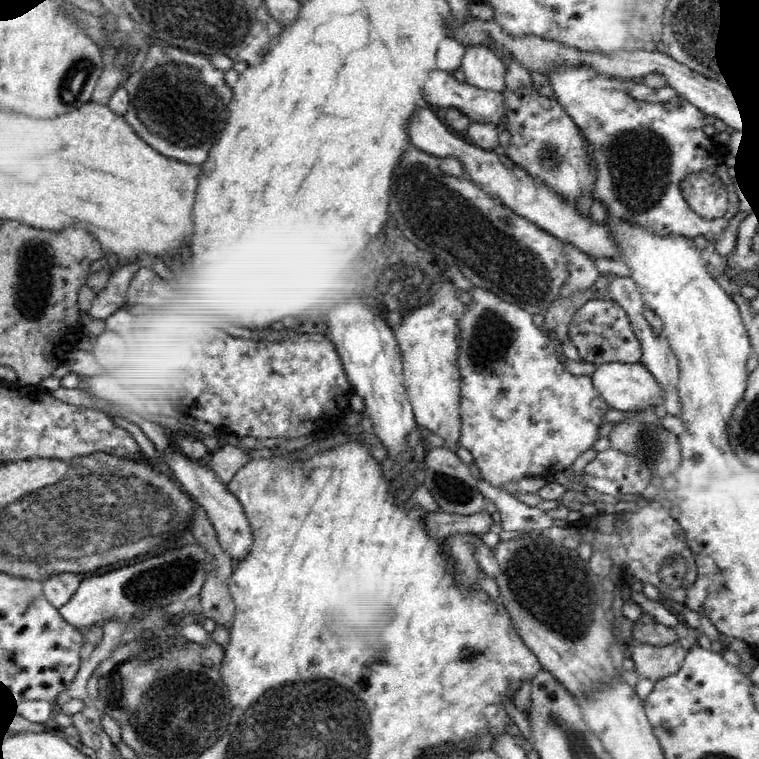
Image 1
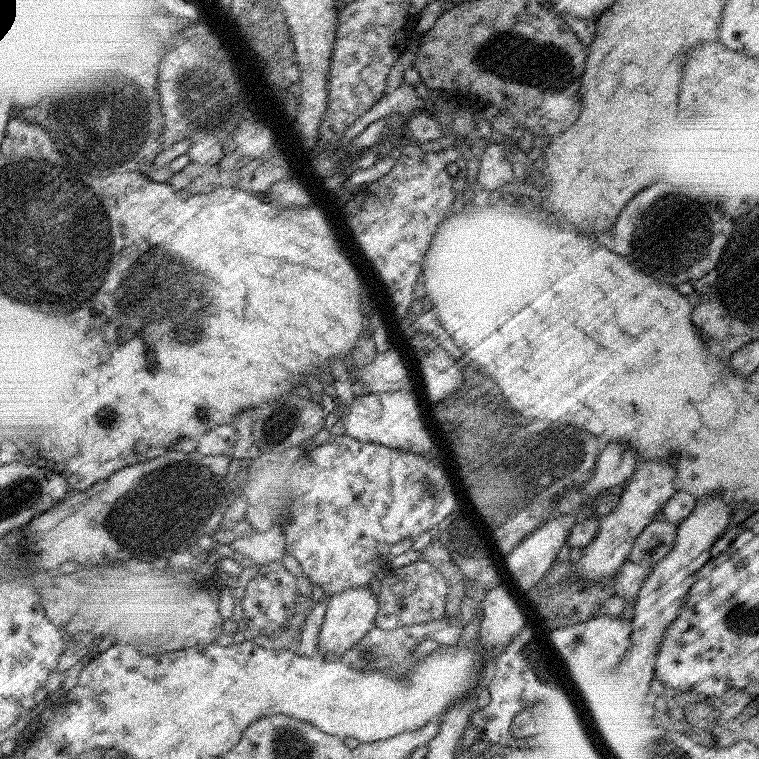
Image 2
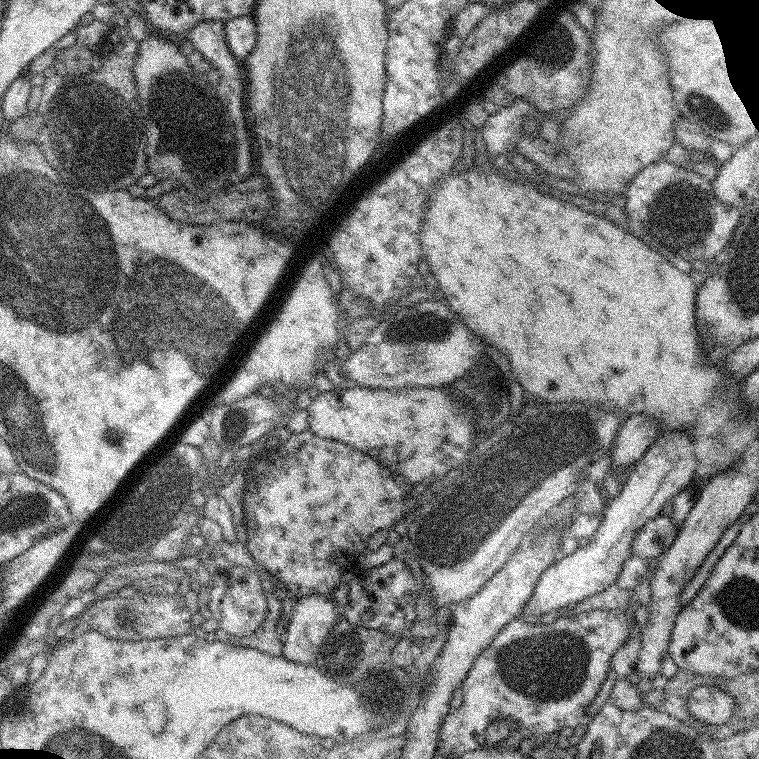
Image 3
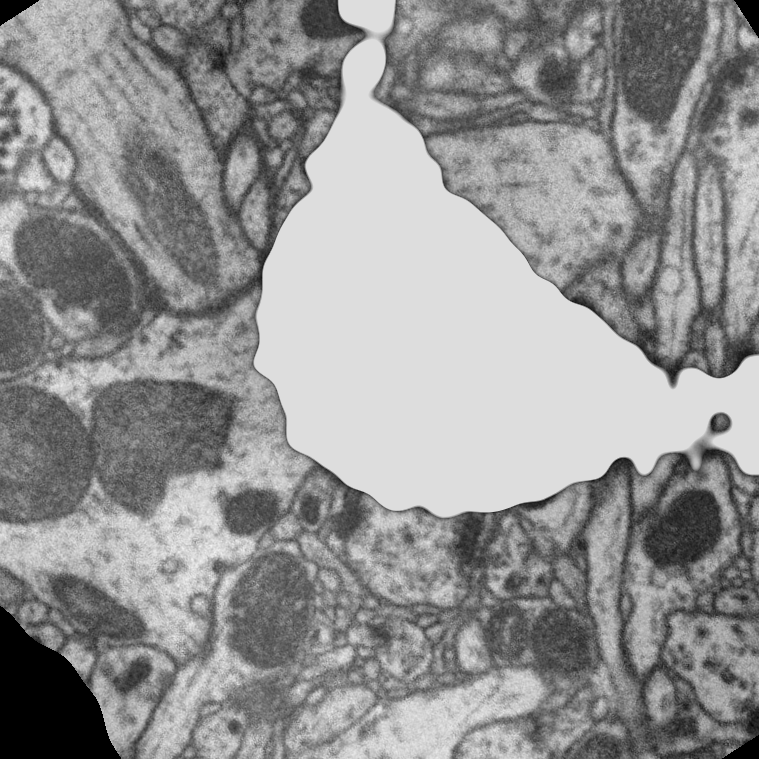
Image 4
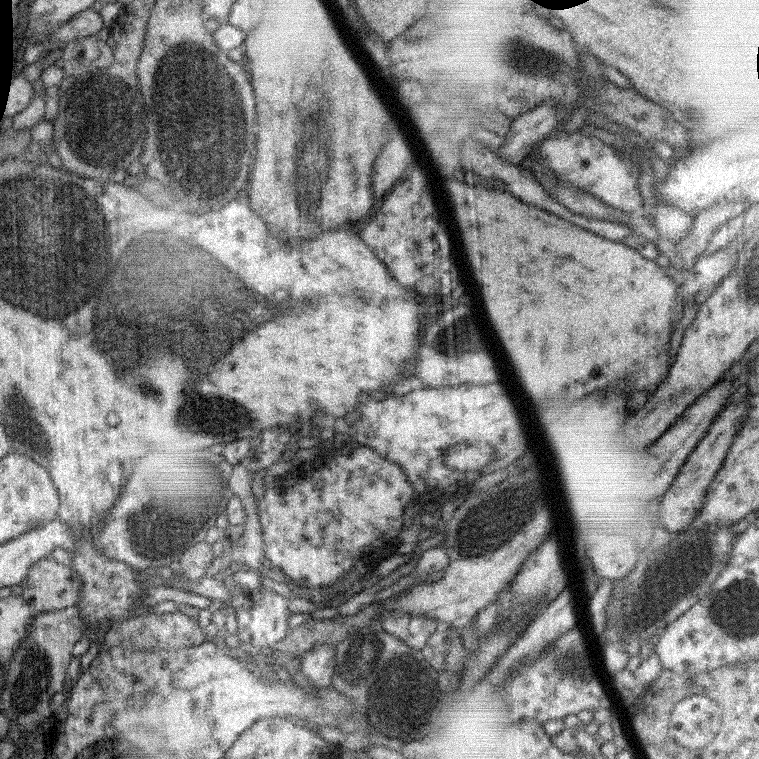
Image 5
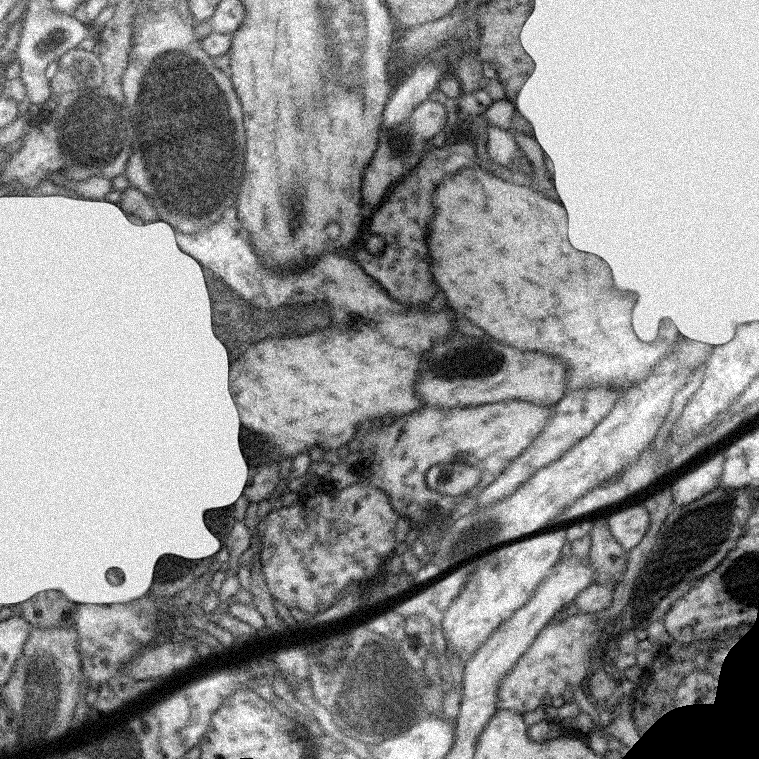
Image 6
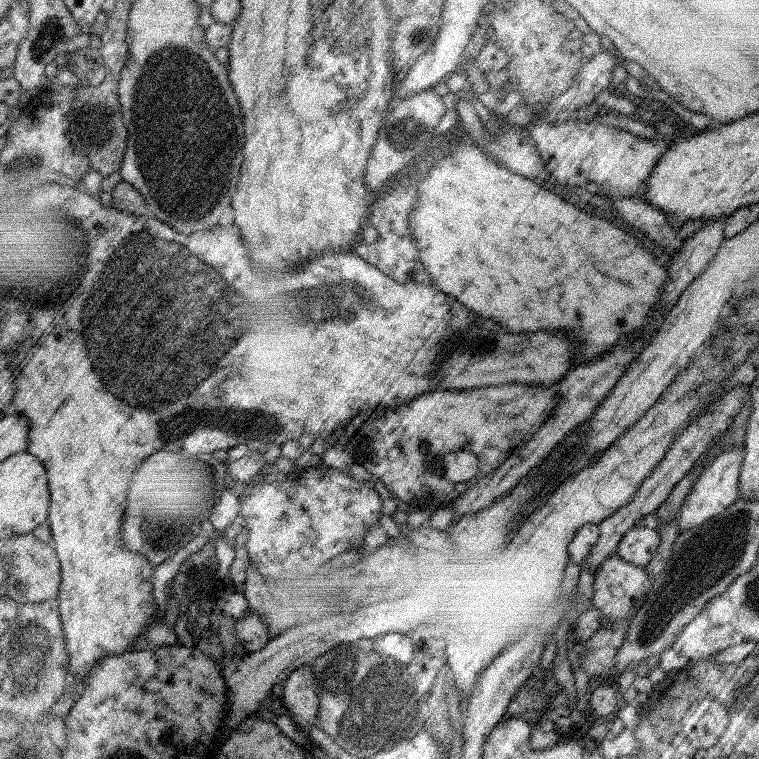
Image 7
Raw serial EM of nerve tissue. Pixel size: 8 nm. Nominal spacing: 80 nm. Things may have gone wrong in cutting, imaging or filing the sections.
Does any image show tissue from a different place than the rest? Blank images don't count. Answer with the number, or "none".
none

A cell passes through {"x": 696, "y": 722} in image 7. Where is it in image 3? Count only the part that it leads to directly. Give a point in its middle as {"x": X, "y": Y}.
{"x": 711, "y": 705}

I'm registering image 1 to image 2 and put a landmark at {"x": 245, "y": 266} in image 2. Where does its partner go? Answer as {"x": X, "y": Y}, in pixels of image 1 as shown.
{"x": 303, "y": 548}

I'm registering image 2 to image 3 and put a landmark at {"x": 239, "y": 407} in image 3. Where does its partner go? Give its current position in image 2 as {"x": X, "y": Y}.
{"x": 282, "y": 414}

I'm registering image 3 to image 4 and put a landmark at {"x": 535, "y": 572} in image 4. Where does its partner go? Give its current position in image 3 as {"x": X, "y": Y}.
{"x": 398, "y": 618}

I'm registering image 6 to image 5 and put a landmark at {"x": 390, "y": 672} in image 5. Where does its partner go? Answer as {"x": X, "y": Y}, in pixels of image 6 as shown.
{"x": 367, "y": 660}

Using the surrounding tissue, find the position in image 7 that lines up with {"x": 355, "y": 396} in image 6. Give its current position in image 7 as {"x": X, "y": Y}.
{"x": 347, "y": 379}

